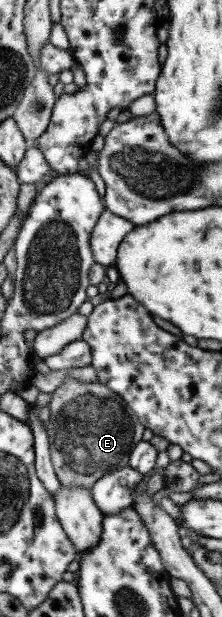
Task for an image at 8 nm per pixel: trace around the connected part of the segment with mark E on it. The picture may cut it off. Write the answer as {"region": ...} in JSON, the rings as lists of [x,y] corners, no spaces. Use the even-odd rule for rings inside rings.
{"region":[[[66,378],[51,395],[52,399],[48,403],[50,417],[44,427],[49,443],[49,457],[59,484],[90,489],[103,475],[127,466],[134,445],[142,441],[144,428],[114,391],[100,383],[81,383],[76,378]]]}

